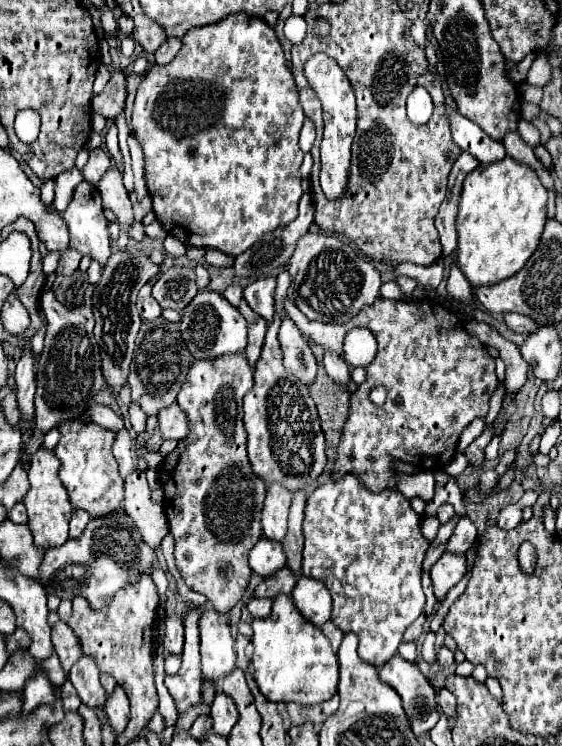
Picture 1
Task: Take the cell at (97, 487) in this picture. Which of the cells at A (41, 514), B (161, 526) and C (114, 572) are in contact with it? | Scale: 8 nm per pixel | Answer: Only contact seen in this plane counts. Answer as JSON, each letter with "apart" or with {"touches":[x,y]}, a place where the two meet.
{"A":{"touches":[62,480]},"B":{"touches":[123,493]},"C":{"touches":[107,514]}}

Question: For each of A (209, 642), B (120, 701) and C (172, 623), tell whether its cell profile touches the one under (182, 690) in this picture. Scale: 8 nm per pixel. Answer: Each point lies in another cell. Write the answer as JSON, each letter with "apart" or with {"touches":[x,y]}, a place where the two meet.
{"A":{"touches":[198,646]},"B":"apart","C":{"touches":[183,636]}}

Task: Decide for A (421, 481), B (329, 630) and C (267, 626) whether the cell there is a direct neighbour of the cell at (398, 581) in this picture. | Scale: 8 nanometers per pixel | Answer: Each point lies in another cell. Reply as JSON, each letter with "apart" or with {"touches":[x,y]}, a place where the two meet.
{"A":{"touches":[402,494]},"B":{"touches":[334,624]},"C":{"touches":[302,614]}}

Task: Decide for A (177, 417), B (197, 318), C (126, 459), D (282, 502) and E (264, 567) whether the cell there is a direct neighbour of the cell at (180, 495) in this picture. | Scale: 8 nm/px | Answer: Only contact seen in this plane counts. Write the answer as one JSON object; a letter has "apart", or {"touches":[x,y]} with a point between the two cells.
{"A":{"touches":[187,419]},"B":{"touches":[219,356]},"C":"apart","D":{"touches":[262,510]},"E":{"touches":[249,553]}}

